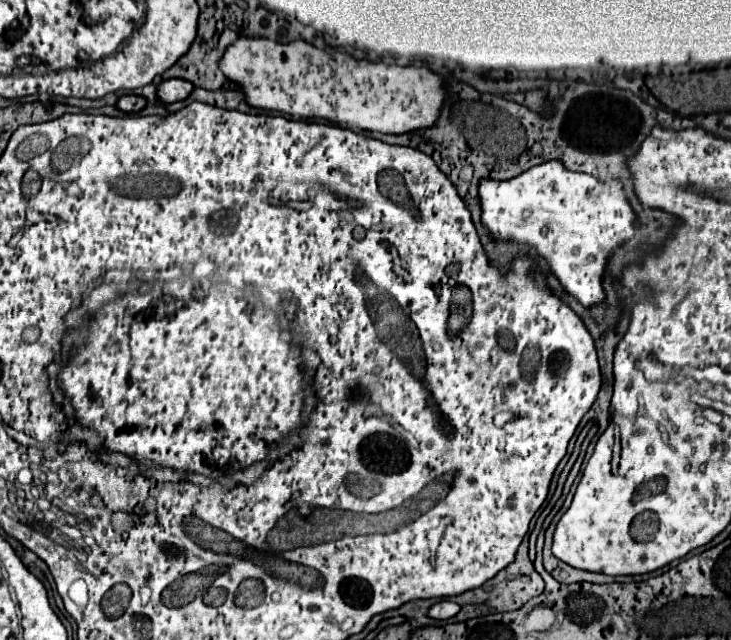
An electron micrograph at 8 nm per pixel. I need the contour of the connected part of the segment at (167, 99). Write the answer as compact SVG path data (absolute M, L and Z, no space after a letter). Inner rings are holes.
M168 79L164 83L158 85L158 97L164 103L174 103L174 101L182 101L192 93L194 85L190 81L184 79Z

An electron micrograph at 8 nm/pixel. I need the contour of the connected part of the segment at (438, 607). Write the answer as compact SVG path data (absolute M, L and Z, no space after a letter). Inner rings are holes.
M438 601L438 603L430 609L430 617L434 617L434 619L450 619L450 617L454 617L458 611L460 611L460 605L458 605L458 603Z

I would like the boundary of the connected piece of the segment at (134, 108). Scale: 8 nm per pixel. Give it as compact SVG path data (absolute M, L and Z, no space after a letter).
M124 95L118 99L118 109L126 111L126 113L138 113L142 107L146 107L146 97L140 95Z

